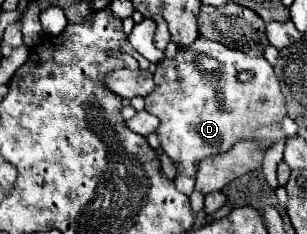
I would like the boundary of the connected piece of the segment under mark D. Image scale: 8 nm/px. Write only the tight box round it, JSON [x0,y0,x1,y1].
[146,38,286,178]

